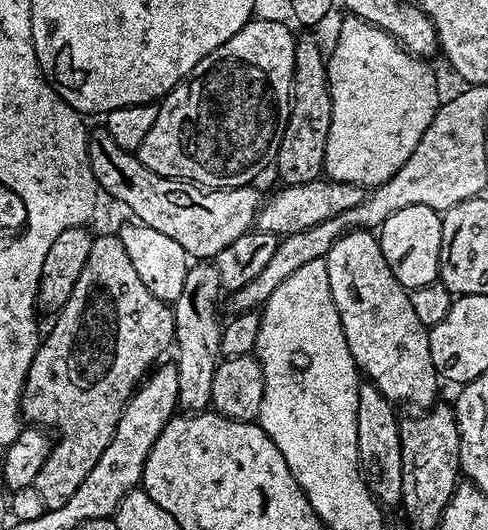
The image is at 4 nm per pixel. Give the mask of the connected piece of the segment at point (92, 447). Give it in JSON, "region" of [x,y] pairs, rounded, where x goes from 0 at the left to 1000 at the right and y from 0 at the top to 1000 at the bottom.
{"region":[[[232,442],[232,445],[201,443],[193,451],[186,464],[186,483],[178,487],[178,502],[170,502],[170,517],[162,517],[162,532],[154,532],[154,547],[145,547],[145,562],[137,562],[137,570],[125,579],[125,587],[115,591],[111,604],[117,606],[111,608],[109,621],[94,634],[90,628],[88,640],[76,651],[72,675],[55,698],[55,713],[43,738],[41,774],[45,787],[61,802],[82,804],[92,811],[111,808],[117,813],[117,830],[113,823],[100,847],[96,872],[88,872],[88,887],[80,887],[66,919],[80,925],[80,940],[92,949],[94,960],[129,955],[129,947],[137,947],[137,940],[145,940],[145,932],[154,932],[154,925],[162,925],[170,902],[178,902],[178,894],[186,894],[195,872],[203,872],[211,849],[219,849],[219,842],[236,819],[236,804],[244,796],[248,777],[264,758],[264,749],[273,745],[283,725],[299,711],[307,696],[332,677],[328,672],[336,668],[338,655],[344,649],[348,655],[359,642],[352,579],[340,568],[318,562],[318,555],[309,555],[309,547],[301,547],[301,540],[293,540],[293,525],[285,525],[285,517],[277,517],[277,502],[268,502],[268,487],[260,487],[260,472],[252,464],[246,443],[240,442]]]}

